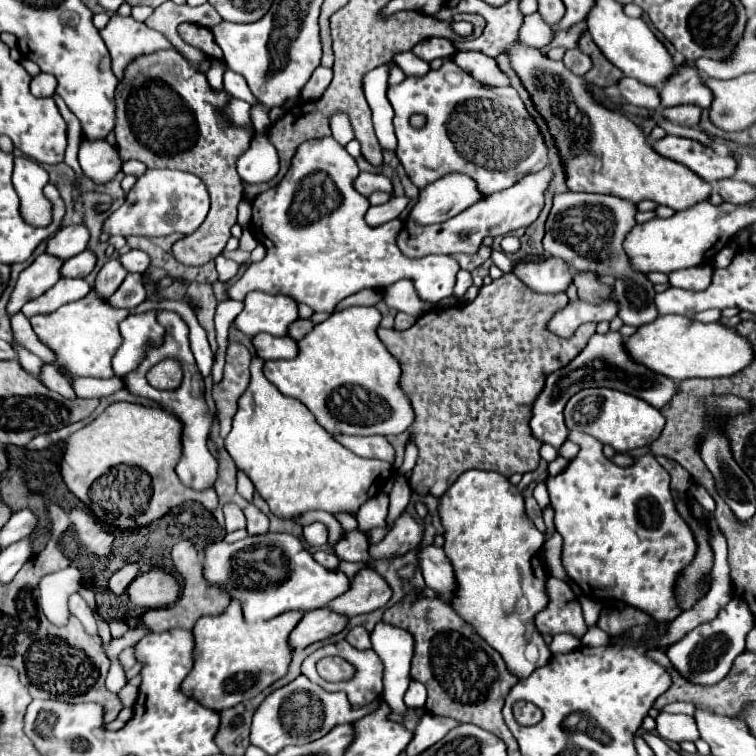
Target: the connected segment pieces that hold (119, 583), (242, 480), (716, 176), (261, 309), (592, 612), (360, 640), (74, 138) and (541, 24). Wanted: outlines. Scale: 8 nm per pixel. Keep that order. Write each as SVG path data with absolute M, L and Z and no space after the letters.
M136 563L127 564L116 572L109 580L109 588L127 589L129 584L137 577L139 566Z
M238 472L238 494L240 494L242 498L246 498L248 502L252 502L252 498L254 498L254 494L256 494L254 484L252 484L250 478L248 478L246 474L242 474L242 472Z
M666 134L662 140L652 142L652 148L664 158L684 164L706 182L732 178L736 172L736 160L732 156L718 156L712 148L688 138Z
M250 292L244 298L244 310L236 316L234 326L246 334L246 336L256 336L258 332L268 332L272 336L286 336L288 324L298 318L298 306L290 296L270 296L264 292Z
M582 596L582 598L580 598L580 604L582 604L582 610L584 610L584 620L586 620L586 624L588 624L590 628L596 626L598 616L600 616L600 610L602 610L602 604L596 602L596 600L592 600L592 598L588 598L588 596Z
M354 626L354 628L346 634L346 640L348 640L352 646L358 646L360 650L370 648L370 634L364 630L364 626Z
M58 94L54 96L54 102L56 102L56 106L58 106L58 110L60 110L60 114L62 114L66 126L68 126L68 146L66 146L64 162L70 164L70 166L74 168L74 172L78 174L78 178L82 178L84 174L82 174L82 170L80 170L80 166L78 166L78 162L76 162L76 154L78 154L78 148L80 148L80 142L82 142L80 122L78 122L78 118L76 118L68 108L66 108L64 100L62 100Z
M538 12L524 17L524 22L518 33L518 44L542 48L552 40L552 28L542 20Z

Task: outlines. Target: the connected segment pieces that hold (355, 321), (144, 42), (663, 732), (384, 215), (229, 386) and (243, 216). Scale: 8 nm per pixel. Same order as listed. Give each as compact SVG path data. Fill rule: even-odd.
M350 306L340 312L334 312L328 320L314 326L306 338L298 342L298 356L292 360L268 360L264 362L264 376L282 392L292 398L298 398L314 414L316 422L330 434L346 436L374 436L374 434L400 434L410 428L414 422L414 412L398 388L400 366L382 346L376 336L380 324L380 312L374 306Z
M112 16L100 30L100 36L112 56L112 70L118 80L124 78L128 64L136 58L158 50L176 50L166 42L164 34L156 34L156 30L148 28L144 22L136 22L132 16Z
M660 712L656 722L652 716L646 716L642 722L642 728L646 732L652 732L656 728L658 736L664 740L674 740L674 742L696 742L700 738L695 719L691 716L680 716L680 714L666 714Z
M392 196L390 202L386 204L378 204L378 206L370 206L368 212L366 212L366 222L370 226L380 226L380 224L386 224L394 218L400 216L400 212L406 208L408 204L408 198L406 196Z
M230 344L228 352L226 352L226 368L224 368L224 380L220 386L214 386L214 400L216 400L216 408L218 408L218 416L220 416L220 436L226 438L230 432L230 424L232 424L232 416L236 414L236 402L238 398L244 394L244 390L250 384L250 360L252 354L248 352L246 346L242 344Z
M242 200L240 206L238 206L238 224L242 228L246 228L248 222L250 222L250 216L252 216L252 206L250 206L248 200Z

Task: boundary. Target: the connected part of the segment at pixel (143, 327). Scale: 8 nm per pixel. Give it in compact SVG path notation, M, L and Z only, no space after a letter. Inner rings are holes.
M148 310L148 312L132 314L126 320L122 320L120 322L120 334L122 334L122 344L112 358L112 368L114 368L116 376L122 378L138 366L140 358L144 358L146 340L160 344L164 330L156 322L154 312Z

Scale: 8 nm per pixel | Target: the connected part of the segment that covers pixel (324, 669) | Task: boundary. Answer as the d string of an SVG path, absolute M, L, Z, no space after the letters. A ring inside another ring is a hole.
M338 656L322 658L318 662L318 672L328 682L342 682L354 676L354 668L348 662L344 662L344 658L338 658Z

